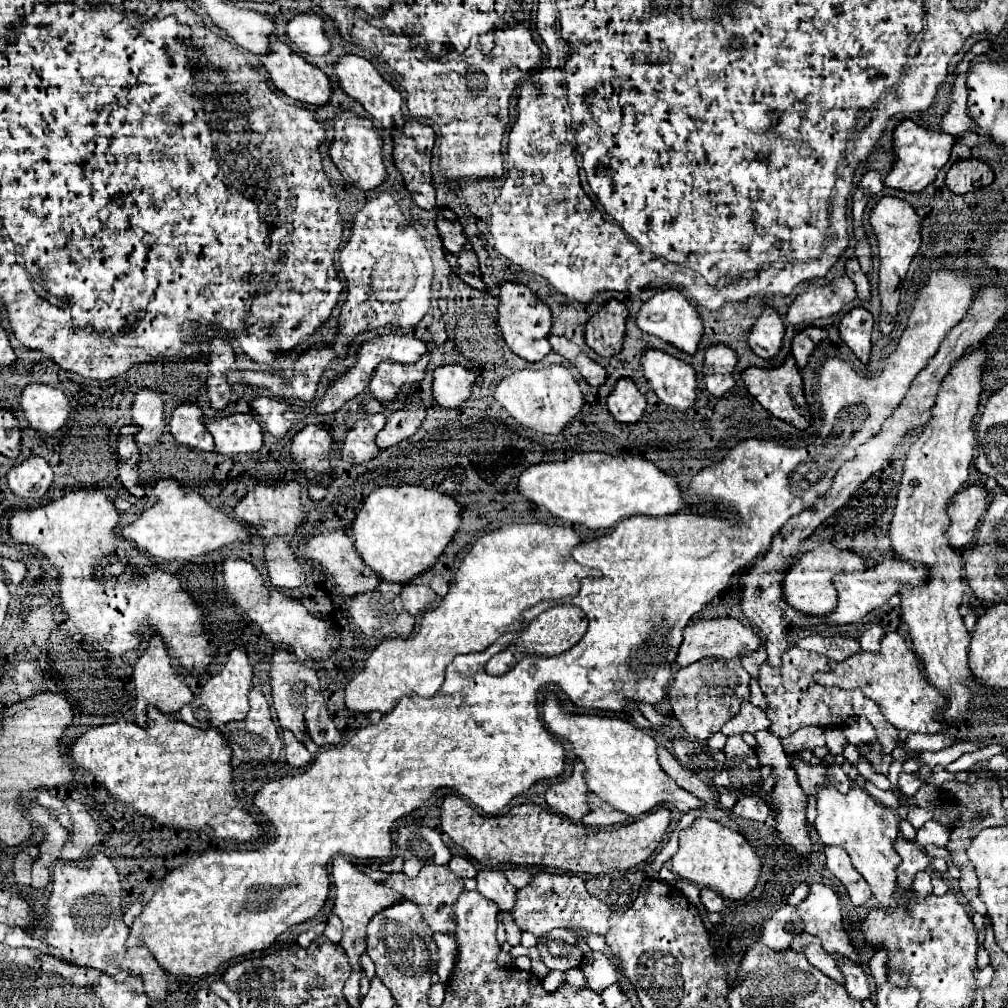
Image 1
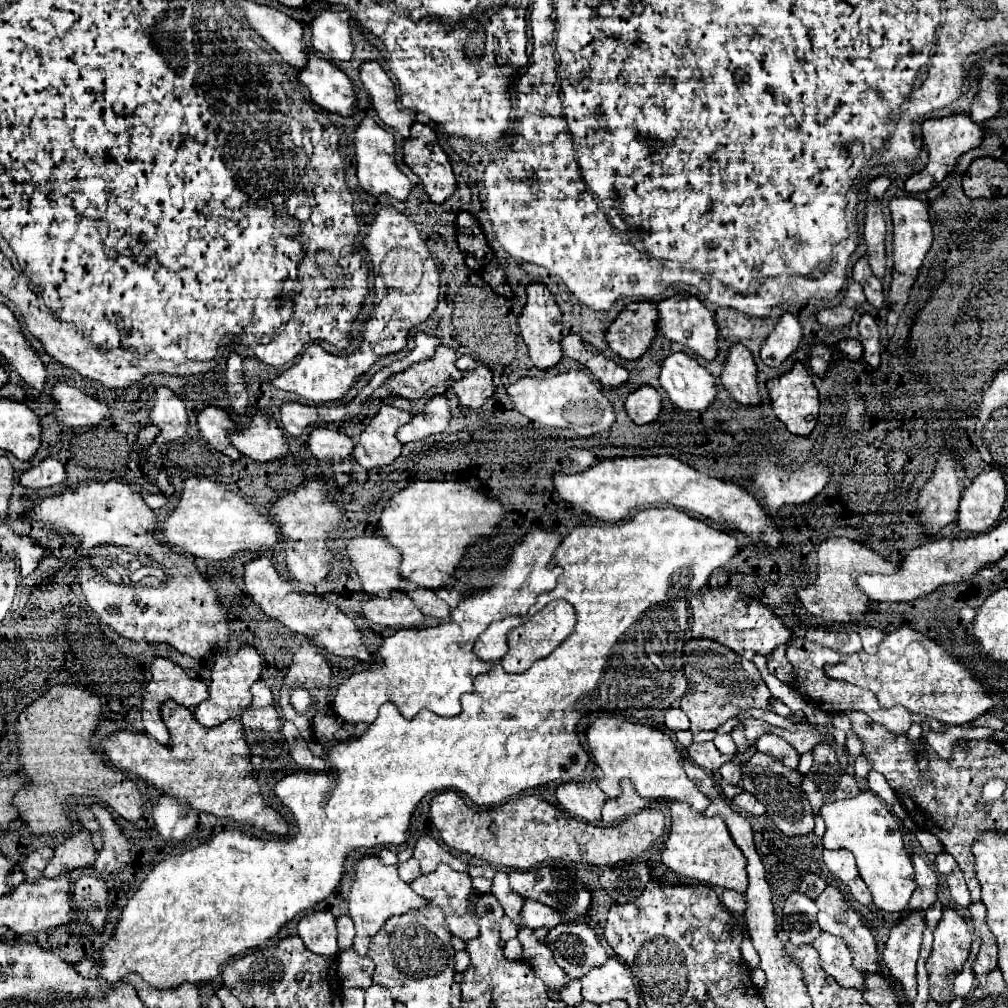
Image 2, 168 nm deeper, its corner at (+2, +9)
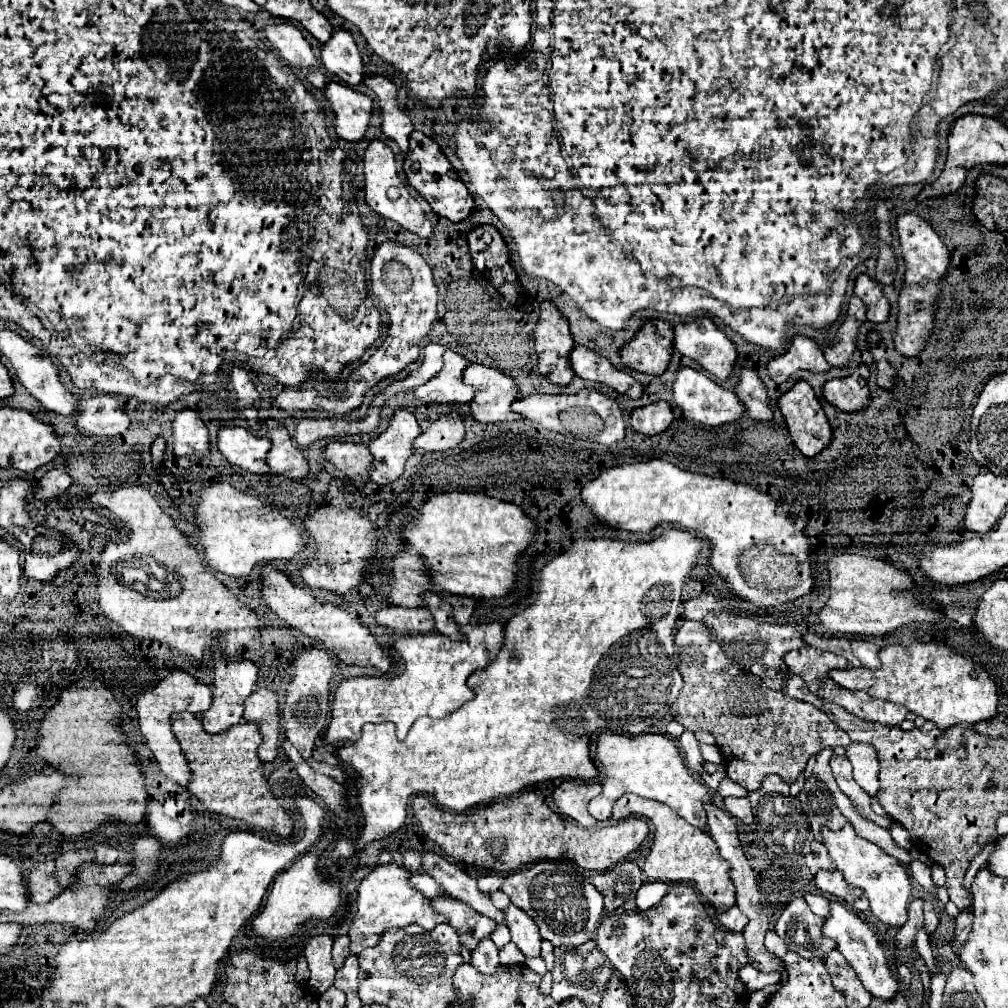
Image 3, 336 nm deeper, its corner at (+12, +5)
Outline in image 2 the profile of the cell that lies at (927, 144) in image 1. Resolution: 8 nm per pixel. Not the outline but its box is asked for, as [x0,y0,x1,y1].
[906,114,986,194]

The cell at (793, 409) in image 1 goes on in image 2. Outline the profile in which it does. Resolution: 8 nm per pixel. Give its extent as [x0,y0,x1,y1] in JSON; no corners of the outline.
[766,362,820,436]

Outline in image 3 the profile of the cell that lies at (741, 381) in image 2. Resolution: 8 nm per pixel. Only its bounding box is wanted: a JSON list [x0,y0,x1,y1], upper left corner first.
[734,368,772,420]

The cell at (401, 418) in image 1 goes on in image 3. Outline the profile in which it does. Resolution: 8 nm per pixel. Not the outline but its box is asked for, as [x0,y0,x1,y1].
[412,414,464,450]

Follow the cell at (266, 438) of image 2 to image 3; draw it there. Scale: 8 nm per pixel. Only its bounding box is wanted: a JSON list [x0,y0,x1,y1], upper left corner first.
[266,422,308,478]

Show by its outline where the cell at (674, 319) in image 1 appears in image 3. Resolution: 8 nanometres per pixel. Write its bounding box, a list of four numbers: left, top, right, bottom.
[674,318,736,380]

